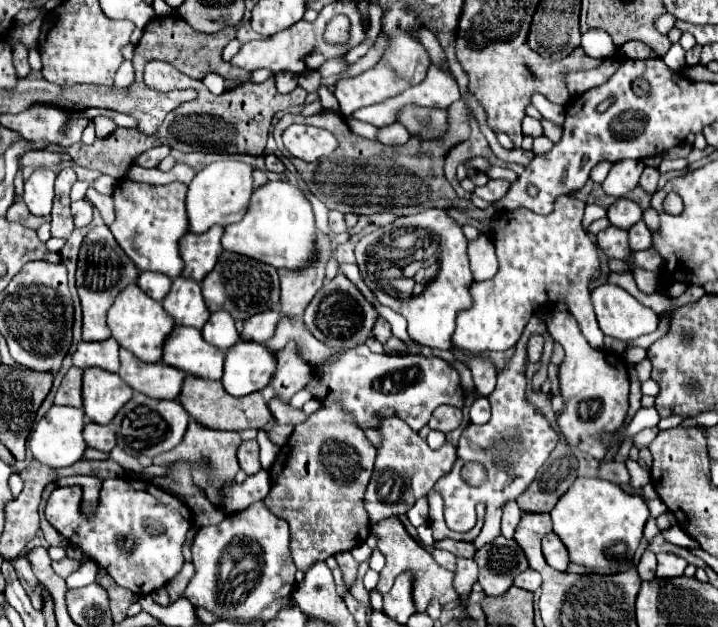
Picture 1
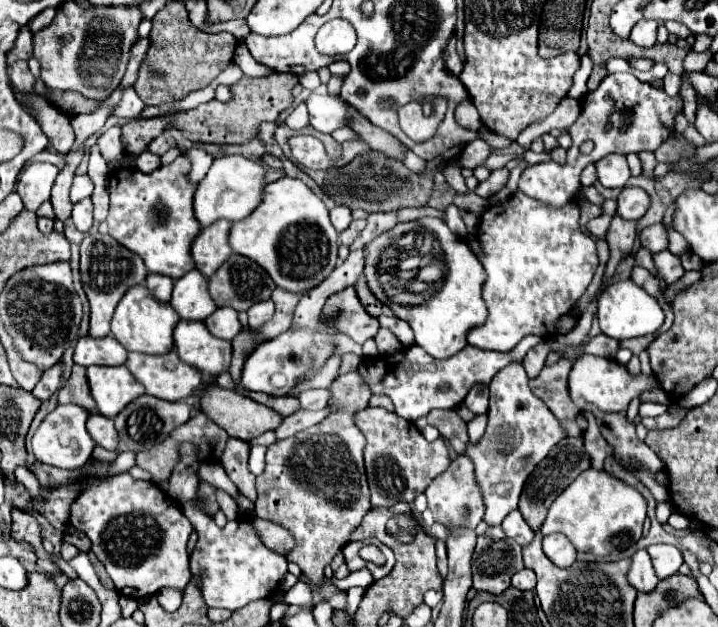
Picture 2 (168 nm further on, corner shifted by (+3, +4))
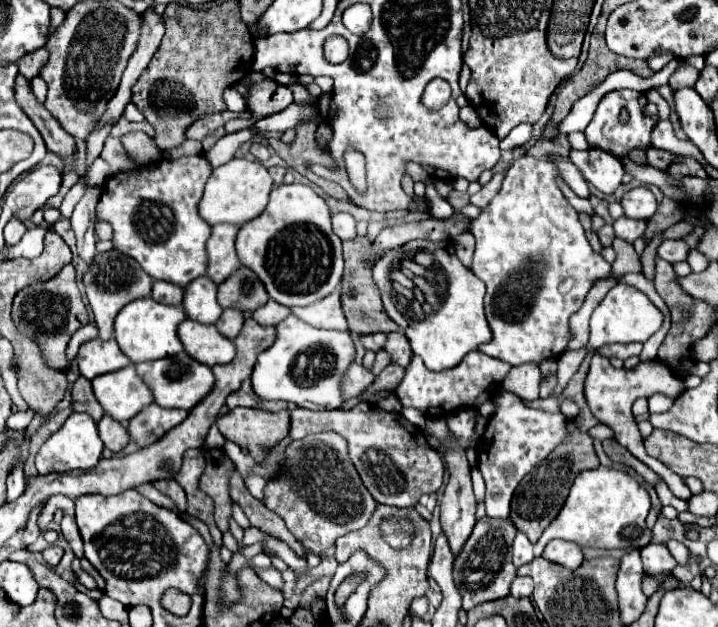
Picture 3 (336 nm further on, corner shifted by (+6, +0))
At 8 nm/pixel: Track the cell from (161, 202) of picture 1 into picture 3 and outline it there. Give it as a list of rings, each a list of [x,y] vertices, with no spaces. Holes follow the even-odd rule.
[[[191,155],[161,159],[145,165],[145,169],[123,171],[105,181],[97,205],[97,217],[111,223],[115,231],[115,249],[133,257],[155,281],[161,279],[185,287],[193,279],[205,275],[205,243],[211,235],[211,225],[199,217],[197,205],[203,197],[203,187],[211,169],[207,157]]]

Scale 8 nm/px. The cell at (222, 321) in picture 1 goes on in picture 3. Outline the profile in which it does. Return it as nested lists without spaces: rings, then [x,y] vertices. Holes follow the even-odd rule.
[[[225,309],[221,319],[215,323],[215,327],[229,339],[235,339],[239,335],[239,331],[243,329],[243,313],[239,309]]]

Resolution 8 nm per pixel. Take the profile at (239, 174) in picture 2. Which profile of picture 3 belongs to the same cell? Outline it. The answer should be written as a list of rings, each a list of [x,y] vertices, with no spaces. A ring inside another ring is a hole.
[[[231,159],[229,163],[213,169],[205,185],[203,199],[199,203],[199,215],[209,225],[217,225],[217,223],[243,225],[265,211],[271,189],[273,189],[273,179],[263,163],[249,161],[249,159]]]

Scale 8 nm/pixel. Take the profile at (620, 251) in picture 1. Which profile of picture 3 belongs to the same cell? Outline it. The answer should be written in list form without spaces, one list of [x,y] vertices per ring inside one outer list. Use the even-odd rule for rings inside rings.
[[[621,217],[615,221],[615,235],[633,243],[637,237],[643,237],[645,233],[645,227],[647,227],[647,221],[641,221],[641,219],[629,219],[629,217]]]

